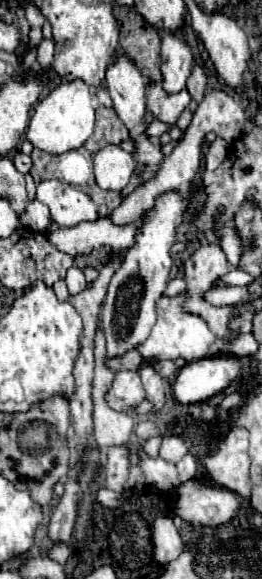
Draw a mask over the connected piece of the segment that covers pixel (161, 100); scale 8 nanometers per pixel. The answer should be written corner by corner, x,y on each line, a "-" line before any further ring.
161,83
147,85
147,109
155,115
155,119
161,119
169,125
175,125
181,111
187,109
189,101
191,101
191,95
187,93
187,89
179,91
177,95
167,95

